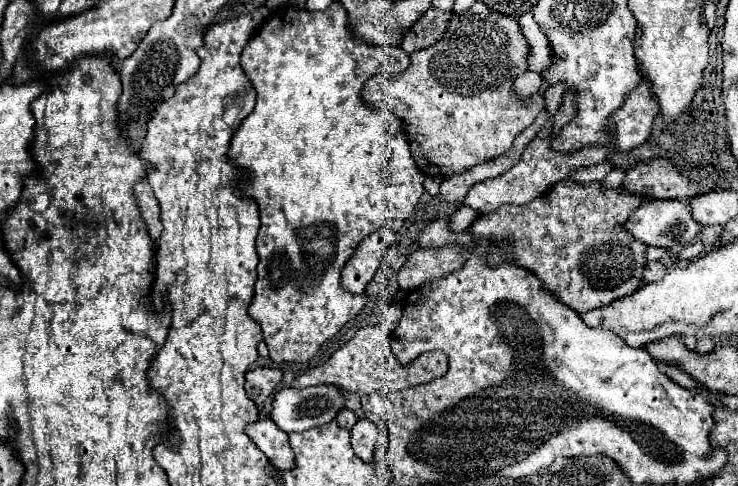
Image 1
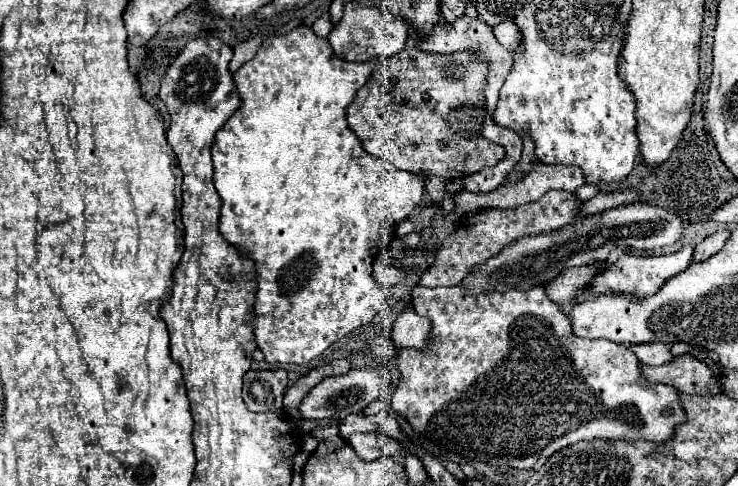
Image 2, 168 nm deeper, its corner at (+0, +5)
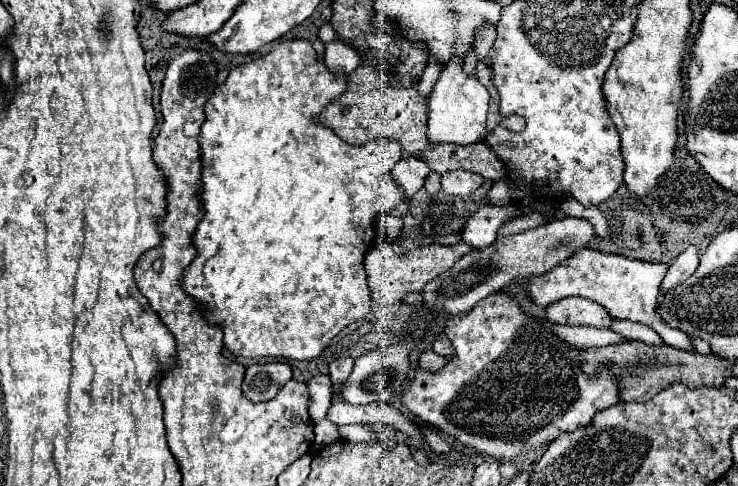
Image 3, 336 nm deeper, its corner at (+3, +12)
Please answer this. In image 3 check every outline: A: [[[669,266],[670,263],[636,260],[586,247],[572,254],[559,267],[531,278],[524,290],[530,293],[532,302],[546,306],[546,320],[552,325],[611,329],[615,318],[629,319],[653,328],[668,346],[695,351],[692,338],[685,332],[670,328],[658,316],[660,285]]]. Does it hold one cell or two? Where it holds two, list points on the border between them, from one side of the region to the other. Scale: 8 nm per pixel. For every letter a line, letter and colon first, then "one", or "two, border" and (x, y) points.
A: two, border (546, 307), (563, 297), (580, 296), (599, 303), (614, 318)

